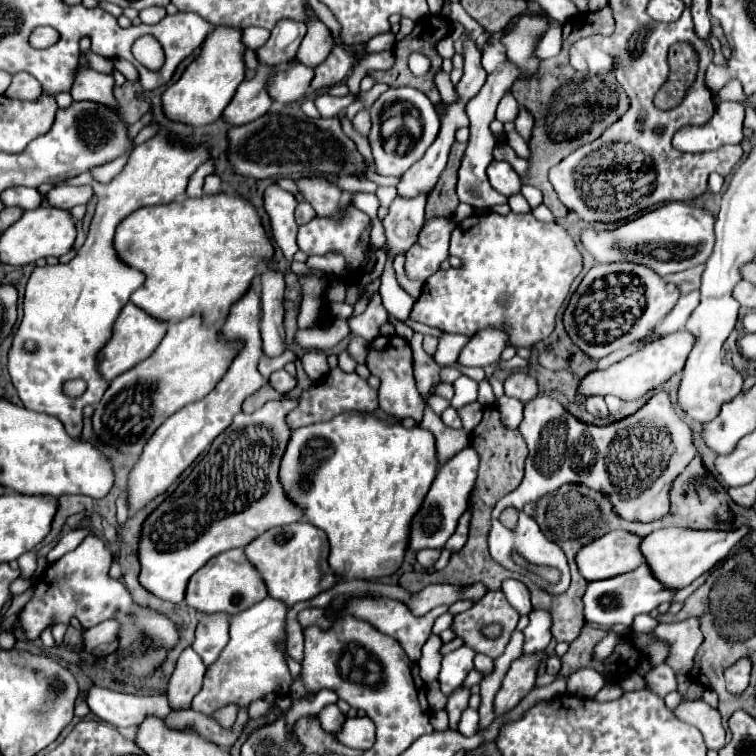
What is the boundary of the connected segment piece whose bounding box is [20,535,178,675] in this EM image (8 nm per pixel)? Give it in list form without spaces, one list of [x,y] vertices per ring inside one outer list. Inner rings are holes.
[[[88,535],[72,553],[66,553],[62,559],[52,563],[38,579],[34,597],[26,603],[24,611],[20,613],[20,627],[24,629],[28,641],[36,641],[42,629],[46,629],[50,623],[68,623],[70,617],[78,617],[82,627],[94,627],[110,617],[116,617],[122,625],[122,667],[134,675],[152,673],[166,659],[168,649],[178,643],[178,631],[172,621],[164,615],[136,605],[126,587],[108,575],[110,563],[112,549],[96,535]],[[42,579],[50,579],[50,587],[44,599]]]

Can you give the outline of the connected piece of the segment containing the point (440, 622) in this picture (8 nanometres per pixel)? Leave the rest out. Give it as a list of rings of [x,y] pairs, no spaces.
[[[446,612],[440,615],[434,622],[432,633],[439,635],[444,630],[449,629],[453,623],[454,615]]]

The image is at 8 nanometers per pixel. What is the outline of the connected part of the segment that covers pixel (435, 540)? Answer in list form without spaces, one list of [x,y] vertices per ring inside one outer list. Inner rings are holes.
[[[474,447],[462,449],[452,461],[440,467],[428,495],[424,497],[424,503],[420,511],[414,515],[410,523],[410,535],[408,535],[408,549],[420,551],[420,549],[442,549],[446,541],[452,537],[460,515],[468,509],[468,499],[474,489],[478,477],[478,453]]]

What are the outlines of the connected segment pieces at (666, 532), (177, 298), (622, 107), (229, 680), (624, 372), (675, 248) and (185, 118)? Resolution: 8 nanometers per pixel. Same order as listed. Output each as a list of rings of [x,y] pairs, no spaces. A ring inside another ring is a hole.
[[[742,525],[732,531],[716,531],[716,529],[682,529],[682,527],[666,527],[650,533],[644,537],[640,549],[652,565],[652,571],[664,585],[672,585],[674,589],[682,589],[690,585],[694,579],[698,579],[702,573],[712,569],[716,563],[724,561],[730,551],[742,541],[742,537],[750,531],[750,525]]]
[[[240,193],[142,207],[118,225],[114,245],[120,259],[146,275],[146,283],[132,293],[134,305],[162,321],[206,313],[206,321],[212,325],[228,317],[230,307],[260,275],[258,265],[270,263],[274,257],[258,211]]]
[[[604,7],[596,13],[580,13],[580,15],[572,17],[570,21],[564,23],[564,29],[562,29],[560,55],[556,55],[548,61],[542,61],[536,75],[532,75],[524,81],[516,81],[510,89],[512,95],[516,97],[516,101],[520,105],[524,105],[534,117],[534,129],[532,129],[532,137],[528,141],[530,167],[526,171],[524,183],[532,185],[544,193],[544,205],[556,217],[568,215],[568,209],[564,209],[564,205],[556,197],[556,191],[552,189],[552,185],[548,181],[548,169],[552,165],[560,163],[564,157],[568,157],[572,151],[576,151],[584,143],[598,139],[606,131],[606,127],[610,127],[614,121],[618,121],[622,117],[622,113],[628,109],[628,97],[626,97],[624,89],[604,87],[602,83],[590,81],[588,75],[574,71],[568,65],[568,49],[572,43],[576,43],[582,37],[596,35],[596,33],[610,35],[612,31],[614,31],[614,21],[612,21],[612,11],[608,7]]]
[[[266,597],[264,601],[252,605],[252,609],[230,617],[230,643],[222,651],[220,659],[208,667],[204,675],[204,687],[194,697],[192,709],[212,715],[216,709],[230,703],[238,707],[248,707],[252,701],[262,699],[266,693],[288,693],[292,675],[282,657],[282,651],[276,645],[276,641],[284,639],[286,613],[288,609],[282,601]]]
[[[680,329],[672,335],[666,335],[650,345],[646,345],[644,349],[632,353],[630,357],[610,365],[608,369],[600,371],[592,371],[588,373],[582,381],[580,381],[580,389],[578,389],[578,403],[580,403],[580,397],[584,395],[616,395],[620,397],[622,401],[630,401],[630,399],[638,399],[642,397],[644,393],[648,393],[650,389],[654,387],[660,387],[664,381],[668,381],[674,373],[682,371],[686,359],[688,359],[688,353],[692,351],[694,347],[694,335],[688,333],[686,329]]]
[[[664,203],[646,215],[620,225],[614,231],[596,231],[596,225],[588,225],[582,233],[582,245],[596,257],[596,263],[612,261],[636,261],[644,263],[656,273],[670,275],[708,261],[714,249],[714,215],[706,209],[686,203]],[[648,249],[666,249],[666,261],[656,259]]]
[[[216,27],[212,37],[204,41],[200,57],[196,57],[190,67],[186,67],[182,77],[162,93],[162,111],[170,121],[190,127],[204,127],[222,115],[224,107],[230,103],[244,79],[242,53],[246,47],[242,45],[240,35],[240,29]]]

